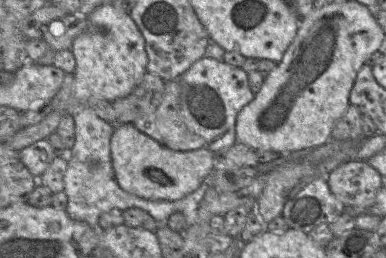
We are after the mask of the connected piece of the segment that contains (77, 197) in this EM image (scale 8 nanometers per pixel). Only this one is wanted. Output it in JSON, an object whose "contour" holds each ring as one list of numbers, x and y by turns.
{"contour":[[83,105,73,114,75,122,75,143,66,155,68,164,64,176,64,192,67,195,66,213,74,220,83,221,93,228,98,228,98,219,102,213,113,208,124,211,137,207,150,214,158,224,166,224,173,213,181,213,191,226,197,216,197,210,209,188,208,182,203,182,199,188,176,201,152,201,124,191,118,184,112,166,110,140,115,130,112,124,100,119,89,107]]}

